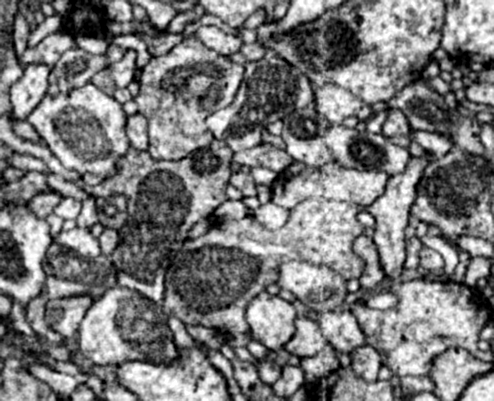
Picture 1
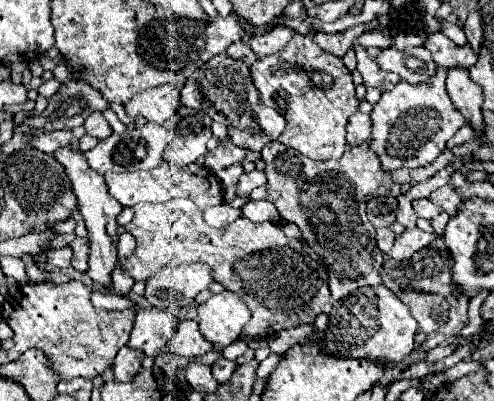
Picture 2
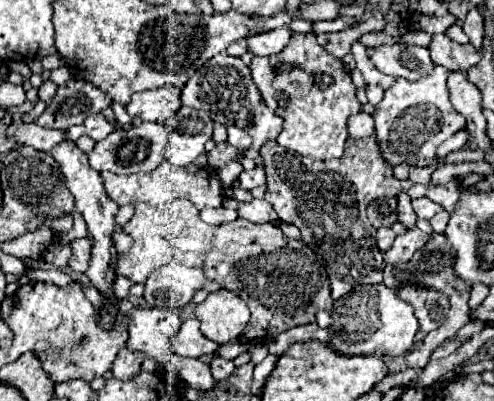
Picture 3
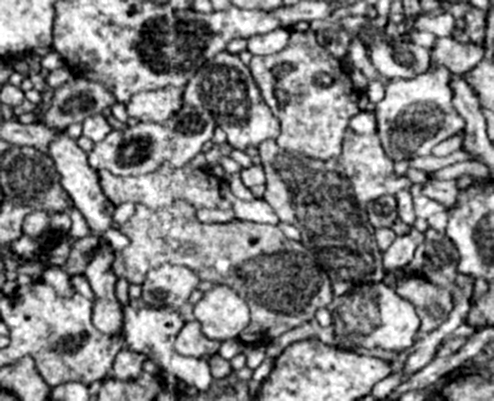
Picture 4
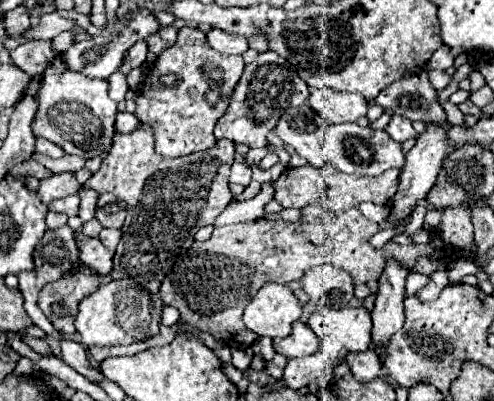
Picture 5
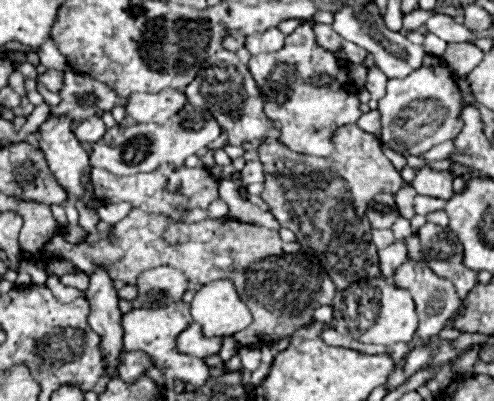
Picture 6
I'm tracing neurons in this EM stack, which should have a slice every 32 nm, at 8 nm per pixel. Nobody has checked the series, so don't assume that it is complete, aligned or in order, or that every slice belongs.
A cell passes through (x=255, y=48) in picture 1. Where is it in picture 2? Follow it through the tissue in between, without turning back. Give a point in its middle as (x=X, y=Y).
(x=239, y=50)

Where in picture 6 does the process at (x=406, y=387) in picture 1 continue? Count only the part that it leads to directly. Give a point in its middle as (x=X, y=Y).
(x=67, y=396)

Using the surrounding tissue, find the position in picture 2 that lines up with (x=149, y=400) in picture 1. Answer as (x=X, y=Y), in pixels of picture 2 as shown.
(x=344, y=400)

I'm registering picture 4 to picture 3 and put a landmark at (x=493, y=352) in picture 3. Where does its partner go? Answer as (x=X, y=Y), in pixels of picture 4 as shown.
(x=493, y=352)

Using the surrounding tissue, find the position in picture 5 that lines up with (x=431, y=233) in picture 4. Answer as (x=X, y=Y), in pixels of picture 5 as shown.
(x=62, y=233)

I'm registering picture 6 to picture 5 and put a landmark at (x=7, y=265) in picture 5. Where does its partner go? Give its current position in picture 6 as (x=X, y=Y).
(x=486, y=265)

